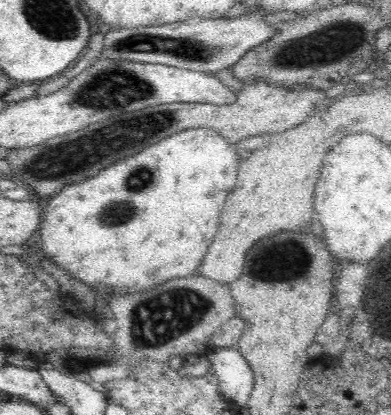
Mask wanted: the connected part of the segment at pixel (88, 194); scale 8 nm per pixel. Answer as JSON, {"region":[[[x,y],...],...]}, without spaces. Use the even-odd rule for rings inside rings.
{"region":[[[197,127],[174,133],[174,135],[170,135],[170,137],[166,137],[166,139],[162,139],[162,141],[158,141],[158,143],[146,147],[146,149],[142,149],[140,153],[134,153],[134,157],[130,155],[130,157],[126,157],[122,161],[116,161],[114,165],[108,165],[96,177],[84,179],[84,181],[80,181],[80,183],[76,183],[72,187],[64,187],[56,197],[52,197],[48,201],[48,205],[46,205],[44,219],[39,227],[44,259],[48,261],[48,257],[50,257],[54,263],[58,263],[60,267],[64,267],[70,273],[74,273],[76,279],[84,281],[86,285],[90,285],[90,287],[94,287],[98,291],[134,293],[134,291],[146,291],[146,289],[150,289],[150,287],[154,287],[158,283],[174,279],[174,277],[188,277],[202,263],[202,257],[206,255],[206,249],[210,247],[210,241],[214,239],[214,235],[218,231],[220,213],[224,209],[226,197],[236,187],[236,177],[238,177],[238,147],[234,143],[226,141],[226,137],[222,137],[218,131],[212,128]]]}

